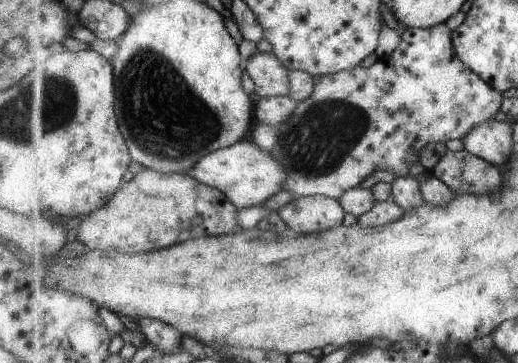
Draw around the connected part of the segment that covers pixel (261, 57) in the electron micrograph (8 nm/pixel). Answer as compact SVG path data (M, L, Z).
M258 52L245 62L245 67L255 81L255 94L259 98L289 96L292 92L292 70L281 58Z

